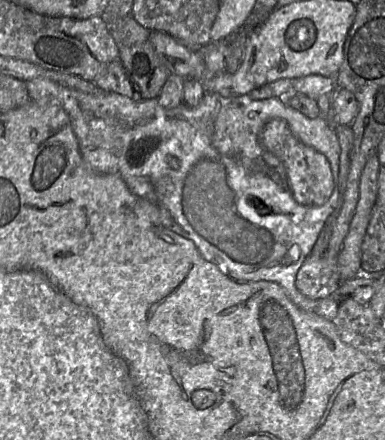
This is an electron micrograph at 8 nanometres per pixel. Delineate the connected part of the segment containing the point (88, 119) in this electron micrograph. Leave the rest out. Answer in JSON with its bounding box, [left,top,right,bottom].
[26,78,341,320]

